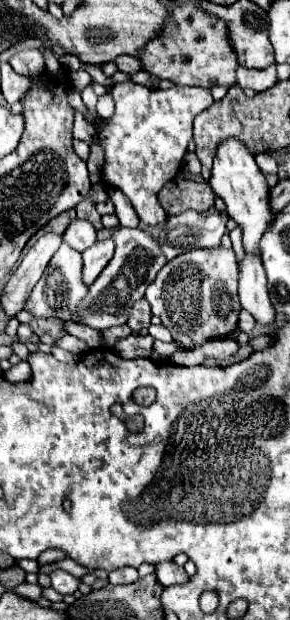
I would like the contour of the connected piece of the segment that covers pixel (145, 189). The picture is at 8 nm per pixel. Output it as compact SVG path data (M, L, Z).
M134 82L114 84L110 92L112 92L114 102L116 102L116 112L110 120L102 120L102 124L98 126L98 144L106 152L104 180L110 186L120 188L128 196L128 200L132 202L134 210L138 212L138 216L144 224L160 226L160 224L164 224L164 220L168 216L158 202L158 192L162 190L162 186L166 182L170 182L176 176L178 168L182 166L182 158L186 154L188 142L192 140L192 120L202 110L212 106L212 102L214 102L212 94L206 88L174 86L174 88L168 88L168 90L160 90L160 88L148 88L148 86L134 84Z

